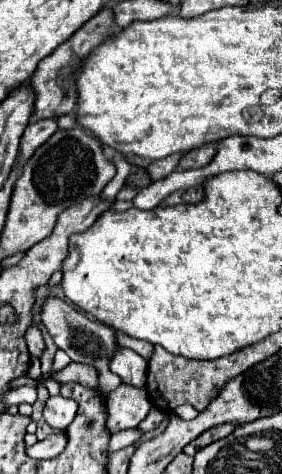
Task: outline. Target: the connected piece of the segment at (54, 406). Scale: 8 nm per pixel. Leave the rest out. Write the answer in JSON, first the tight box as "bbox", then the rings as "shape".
{"bbox":[43,395,77,429],"shape":[[[61,395],[49,397],[43,407],[45,421],[55,429],[65,429],[77,413],[77,403],[73,399],[65,399]]]}

